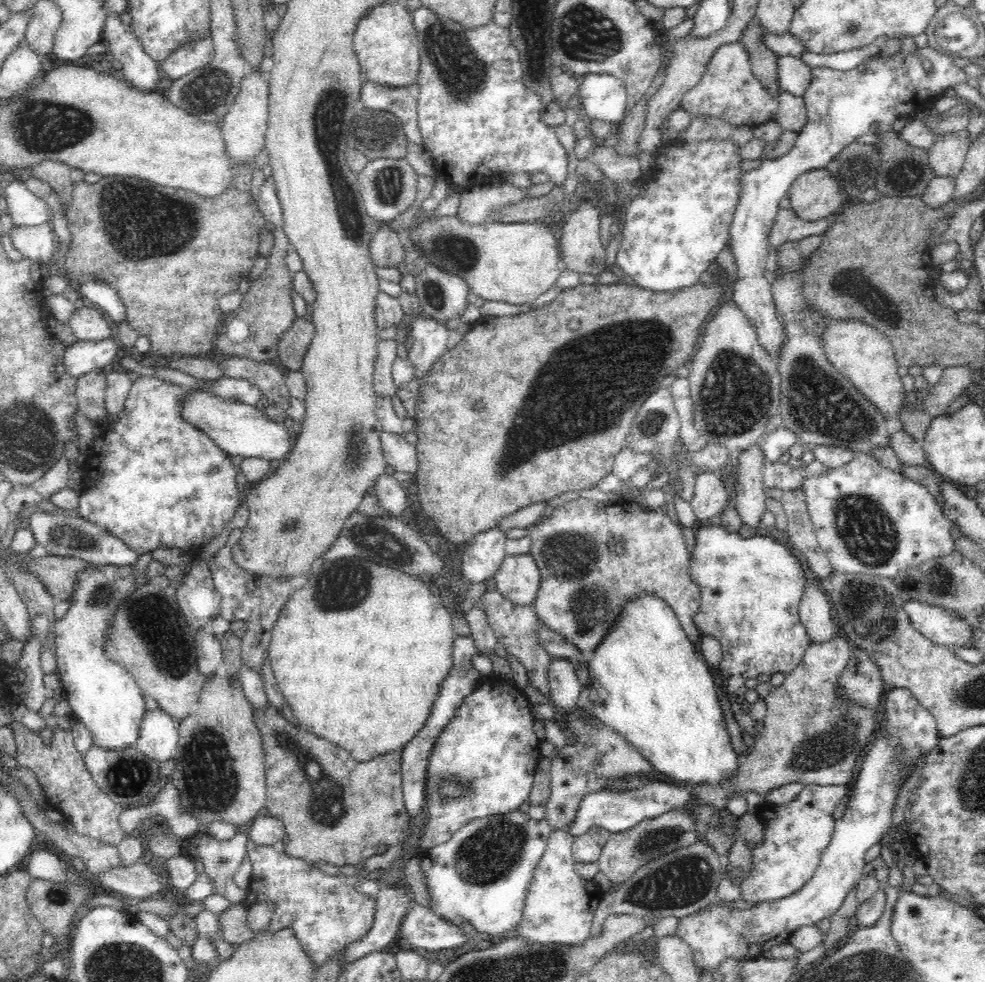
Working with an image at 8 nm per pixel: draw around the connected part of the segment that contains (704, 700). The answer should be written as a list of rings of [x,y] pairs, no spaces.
[[[644,595],[642,598],[635,599],[634,602],[626,604],[626,611],[622,614],[619,622],[611,628],[603,642],[596,648],[596,651],[589,655],[587,668],[589,669],[590,683],[586,685],[589,688],[589,696],[596,702],[594,710],[596,717],[600,718],[606,726],[609,726],[614,732],[621,734],[630,743],[633,744],[637,751],[653,766],[656,772],[664,772],[666,776],[674,778],[680,782],[687,782],[690,786],[719,786],[721,783],[729,783],[730,790],[726,793],[727,810],[732,815],[742,816],[748,812],[748,801],[744,790],[734,788],[734,778],[738,775],[738,754],[732,748],[730,734],[724,722],[724,714],[720,708],[718,692],[716,692],[716,682],[712,677],[712,672],[708,663],[699,656],[698,648],[694,647],[693,642],[687,637],[686,631],[682,628],[680,621],[677,619],[675,612],[662,599],[655,596]]]

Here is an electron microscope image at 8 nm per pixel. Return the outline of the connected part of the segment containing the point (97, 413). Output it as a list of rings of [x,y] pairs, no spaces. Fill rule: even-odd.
[[[92,370],[77,378],[75,396],[77,397],[77,409],[84,413],[93,425],[101,424],[107,416],[106,394],[108,370]]]

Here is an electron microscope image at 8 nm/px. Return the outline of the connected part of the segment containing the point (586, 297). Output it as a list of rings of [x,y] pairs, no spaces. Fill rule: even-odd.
[[[738,278],[734,280],[722,280],[722,282],[695,282],[676,291],[658,292],[648,290],[629,281],[612,284],[584,284],[580,283],[574,288],[562,291],[556,298],[545,305],[532,308],[529,312],[522,312],[509,316],[485,316],[480,317],[470,325],[468,332],[464,333],[462,340],[457,345],[449,348],[442,356],[439,356],[429,369],[429,373],[422,378],[417,378],[420,384],[420,392],[417,393],[417,408],[415,417],[415,433],[418,435],[417,478],[419,501],[424,514],[431,520],[432,526],[436,526],[438,534],[442,534],[444,542],[460,545],[468,542],[475,534],[494,529],[498,521],[504,516],[510,516],[518,510],[531,506],[538,502],[547,502],[563,492],[591,489],[611,473],[614,464],[614,456],[625,448],[630,434],[630,426],[620,428],[620,432],[614,432],[612,414],[616,414],[616,422],[628,422],[633,418],[624,418],[626,412],[638,412],[642,402],[649,394],[656,392],[662,386],[663,380],[670,374],[674,374],[679,367],[688,366],[691,360],[690,354],[695,351],[694,342],[698,342],[698,330],[710,314],[714,314],[716,306],[721,306],[722,296],[730,290]],[[482,402],[482,410],[474,410],[474,406]]]

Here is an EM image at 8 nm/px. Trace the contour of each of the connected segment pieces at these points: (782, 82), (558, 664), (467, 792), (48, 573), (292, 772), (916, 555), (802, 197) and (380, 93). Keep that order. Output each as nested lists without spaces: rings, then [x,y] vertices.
[[[780,56],[776,62],[776,75],[780,89],[798,97],[803,97],[812,80],[813,68],[802,57]]]
[[[552,658],[549,668],[549,695],[557,713],[576,706],[580,691],[584,687],[578,681],[574,665],[566,659]]]
[[[502,681],[502,684],[490,684],[490,682],[484,682],[480,684],[480,688],[477,688],[472,694],[469,694],[464,698],[464,702],[458,707],[455,715],[449,720],[448,724],[443,728],[442,732],[437,736],[436,744],[432,748],[431,756],[428,758],[428,766],[426,766],[426,786],[430,786],[429,789],[424,792],[424,800],[428,805],[429,819],[427,827],[423,832],[421,838],[421,849],[428,850],[434,848],[437,845],[445,844],[445,841],[450,840],[450,837],[459,829],[462,828],[469,820],[484,818],[492,815],[501,815],[511,810],[516,810],[521,804],[524,804],[528,800],[532,784],[534,784],[534,768],[538,766],[538,762],[541,758],[540,745],[541,741],[534,733],[534,714],[532,710],[534,706],[528,701],[523,689],[518,686],[514,686],[510,682]]]
[[[24,555],[22,562],[28,569],[36,572],[39,579],[43,581],[48,593],[56,600],[66,600],[74,592],[78,574],[84,568],[93,566],[91,562],[76,558],[46,555],[45,557],[30,558]]]
[[[270,704],[261,706],[261,708],[253,707],[253,719],[260,731],[261,739],[263,740],[263,749],[265,750],[264,762],[267,795],[264,812],[280,819],[281,823],[285,826],[285,835],[288,836],[288,842],[286,842],[284,854],[291,858],[306,860],[306,862],[313,864],[315,867],[318,862],[328,862],[338,867],[345,865],[355,866],[365,859],[384,853],[391,846],[398,845],[404,840],[406,836],[405,830],[409,827],[409,820],[407,808],[404,807],[403,776],[400,774],[401,764],[403,763],[401,753],[389,751],[386,754],[375,756],[372,760],[356,762],[347,750],[340,748],[333,742],[316,736],[304,726],[290,723],[284,719],[283,714],[276,707]]]
[[[859,454],[845,467],[809,476],[802,481],[800,489],[805,494],[805,504],[815,528],[817,542],[836,572],[879,576],[901,582],[908,569],[920,566],[927,560],[948,556],[957,550],[950,534],[951,523],[942,513],[935,496],[924,485],[906,478],[898,471],[883,467],[866,454]]]
[[[826,169],[806,172],[798,176],[797,180],[789,186],[787,194],[791,209],[806,222],[816,222],[822,218],[832,217],[848,202],[840,193],[840,185],[836,178]]]
[[[364,82],[362,84],[361,92],[360,92],[360,103],[359,106],[364,106],[366,108],[372,110],[388,110],[388,112],[392,112],[394,116],[400,118],[403,128],[405,130],[405,134],[407,136],[407,140],[410,143],[414,143],[416,145],[423,144],[423,136],[420,132],[420,127],[418,124],[418,113],[417,113],[417,96],[418,92],[414,94],[414,88],[418,90],[418,87],[405,87],[397,90],[396,88],[388,88],[377,86],[376,83],[368,83]]]

